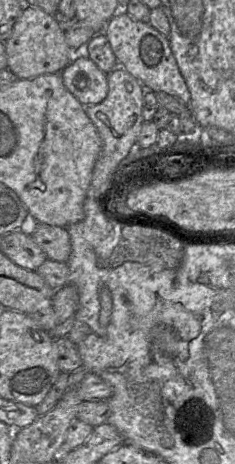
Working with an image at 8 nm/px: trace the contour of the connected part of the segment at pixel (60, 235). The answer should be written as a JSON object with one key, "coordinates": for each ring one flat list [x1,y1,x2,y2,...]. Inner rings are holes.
{"coordinates":[[36,223,31,233,47,259,67,262,71,254,70,235,65,227]]}

